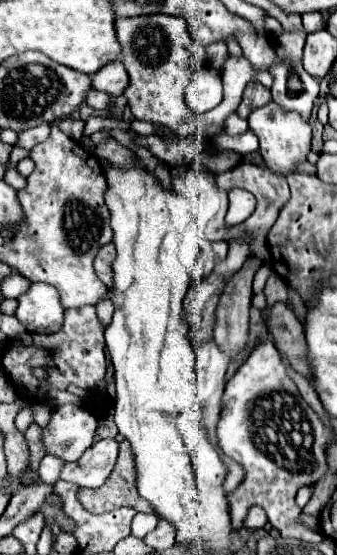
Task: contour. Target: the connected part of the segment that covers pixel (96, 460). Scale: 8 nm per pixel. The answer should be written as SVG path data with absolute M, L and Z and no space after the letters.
M100 439L78 461L68 462L62 469L60 479L79 487L95 489L102 486L118 457L116 439Z

